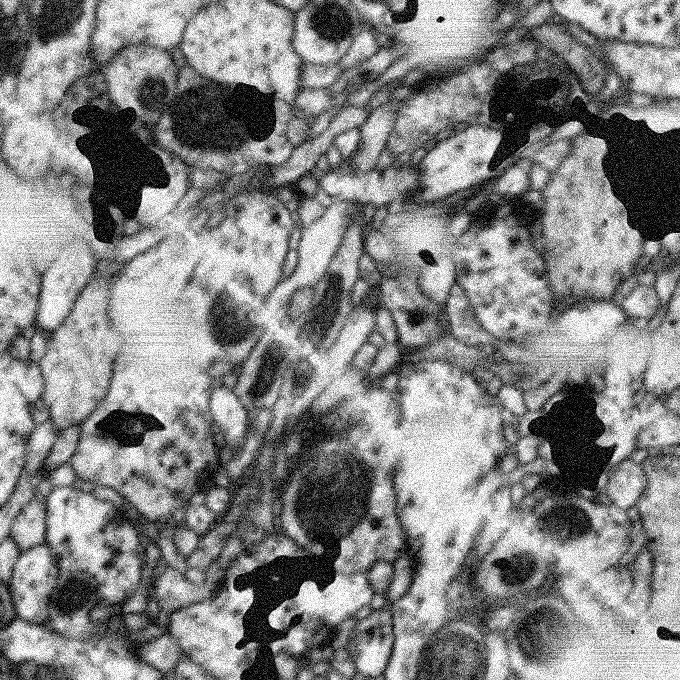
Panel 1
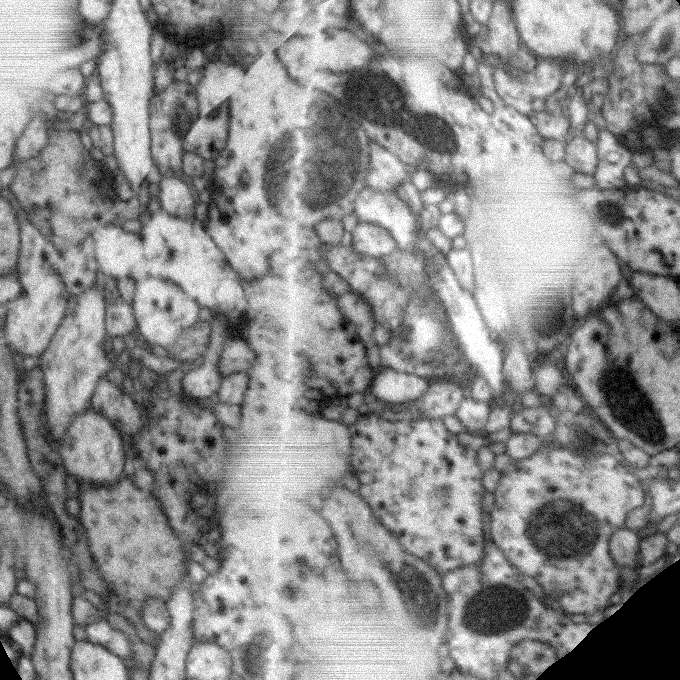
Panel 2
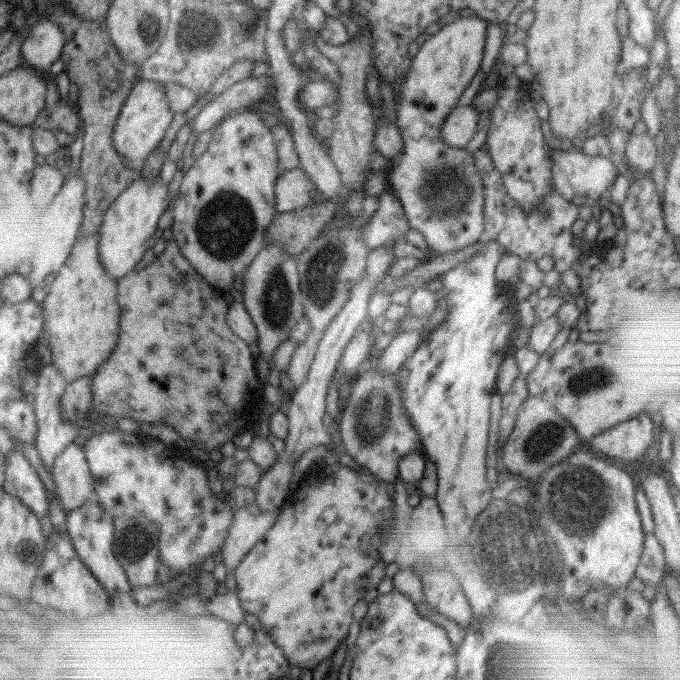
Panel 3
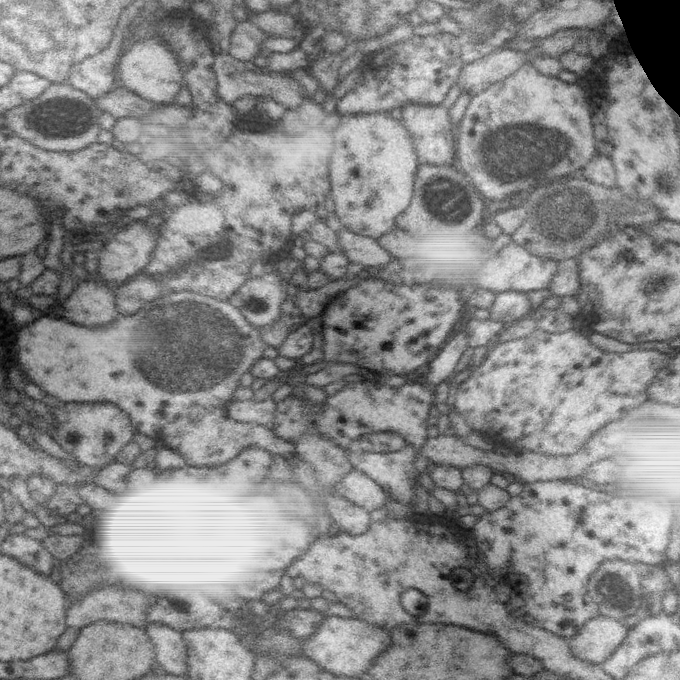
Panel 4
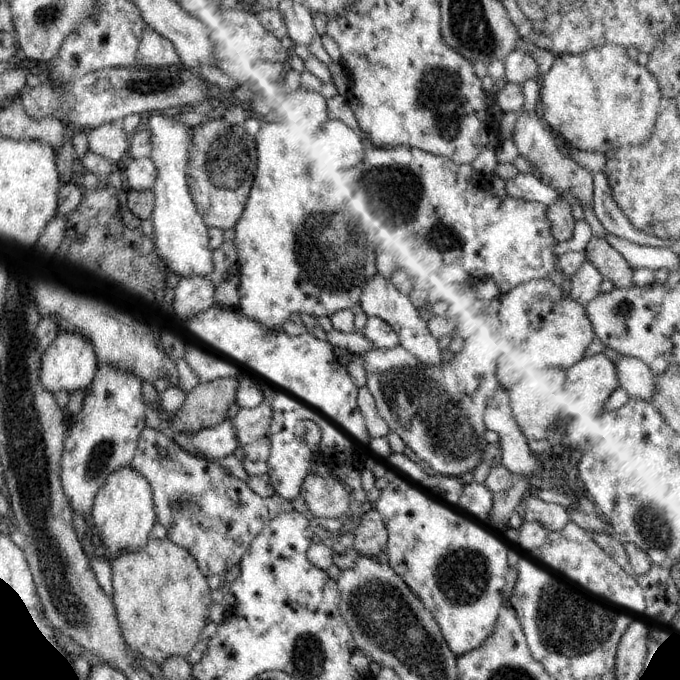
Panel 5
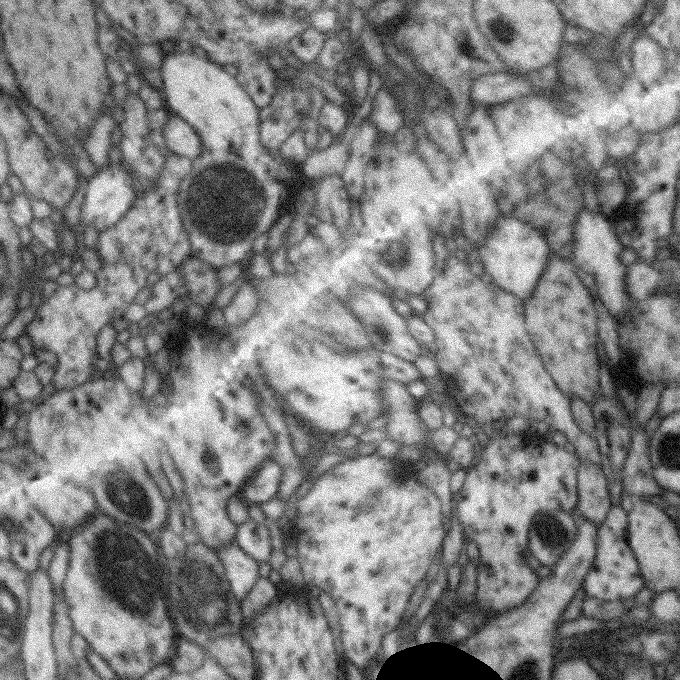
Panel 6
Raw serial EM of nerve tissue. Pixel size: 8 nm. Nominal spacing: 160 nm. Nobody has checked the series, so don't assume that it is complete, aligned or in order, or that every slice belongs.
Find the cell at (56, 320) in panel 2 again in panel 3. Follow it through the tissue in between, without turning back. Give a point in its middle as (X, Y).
(144, 121)

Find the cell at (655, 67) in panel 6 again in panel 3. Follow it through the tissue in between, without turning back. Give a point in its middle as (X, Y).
(41, 50)

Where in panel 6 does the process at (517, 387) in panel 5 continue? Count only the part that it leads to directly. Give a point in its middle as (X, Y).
(130, 493)

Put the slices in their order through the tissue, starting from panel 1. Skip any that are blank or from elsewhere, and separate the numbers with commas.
1, 3, 6, 4, 2, 5

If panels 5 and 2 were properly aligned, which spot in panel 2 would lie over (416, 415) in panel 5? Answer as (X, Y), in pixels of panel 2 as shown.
(412, 322)

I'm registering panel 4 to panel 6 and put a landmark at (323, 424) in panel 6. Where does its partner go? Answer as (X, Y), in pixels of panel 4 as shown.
(414, 402)

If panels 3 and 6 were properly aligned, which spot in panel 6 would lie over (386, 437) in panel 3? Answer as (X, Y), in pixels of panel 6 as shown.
(277, 458)

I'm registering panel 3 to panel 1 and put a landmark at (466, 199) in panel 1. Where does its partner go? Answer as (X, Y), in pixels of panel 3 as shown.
(471, 86)

